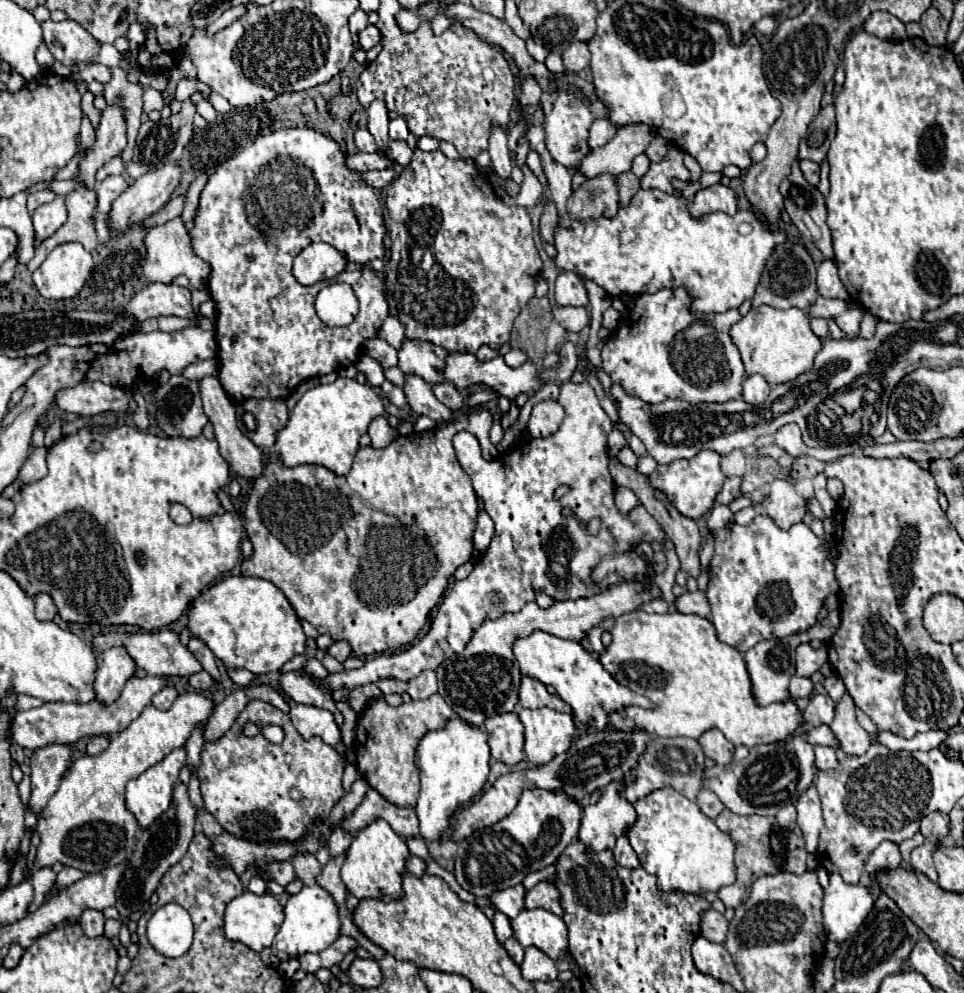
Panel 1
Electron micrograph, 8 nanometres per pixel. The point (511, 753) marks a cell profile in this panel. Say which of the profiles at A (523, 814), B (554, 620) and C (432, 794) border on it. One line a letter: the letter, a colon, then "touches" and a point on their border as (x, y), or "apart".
A: apart
B: touches (498, 714)
C: touches (487, 742)

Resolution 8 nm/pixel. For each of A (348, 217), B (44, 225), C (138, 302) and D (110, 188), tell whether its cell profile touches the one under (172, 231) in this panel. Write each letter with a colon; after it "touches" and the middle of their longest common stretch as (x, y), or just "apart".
A: touches (200, 257)
B: apart
C: touches (158, 281)
D: apart

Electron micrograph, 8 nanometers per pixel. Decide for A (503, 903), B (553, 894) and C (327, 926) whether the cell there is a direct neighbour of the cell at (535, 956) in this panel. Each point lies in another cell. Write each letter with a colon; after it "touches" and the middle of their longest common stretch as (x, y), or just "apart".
A: apart
B: apart
C: apart

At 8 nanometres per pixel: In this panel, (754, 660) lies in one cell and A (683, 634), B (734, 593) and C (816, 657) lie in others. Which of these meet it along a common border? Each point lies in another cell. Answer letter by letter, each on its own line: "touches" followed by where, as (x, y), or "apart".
A: touches (751, 689)
B: touches (772, 638)
C: touches (795, 654)

